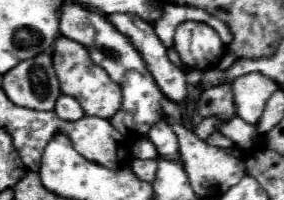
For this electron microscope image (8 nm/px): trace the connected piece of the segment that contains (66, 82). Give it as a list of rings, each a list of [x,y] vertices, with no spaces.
[[[59,36],[53,44],[53,62],[55,62],[57,78],[61,82],[61,92],[79,100],[79,104],[87,116],[99,116],[99,118],[109,120],[121,108],[119,86],[107,76],[107,72],[103,68],[99,68],[97,64],[91,62],[85,46],[77,44],[75,40],[69,40],[65,36]]]

